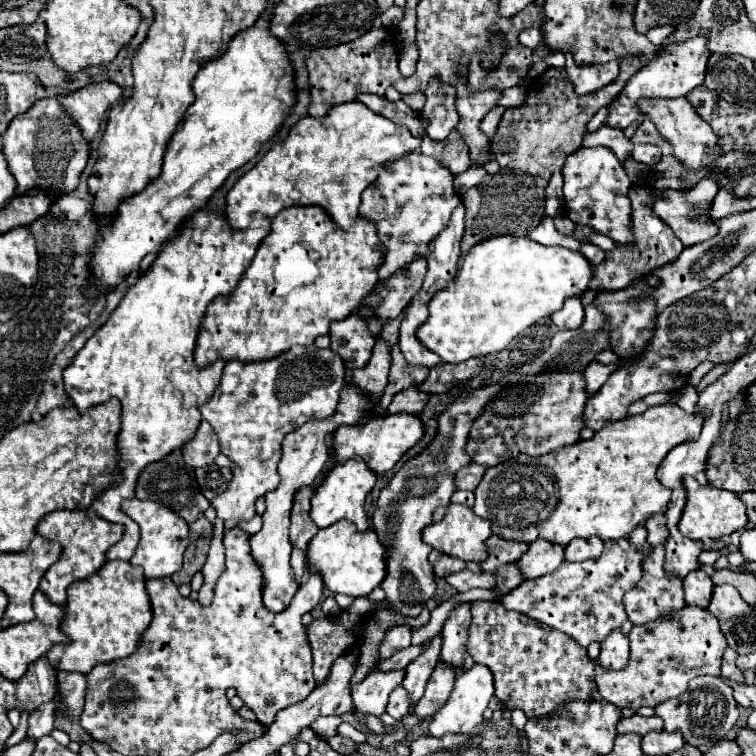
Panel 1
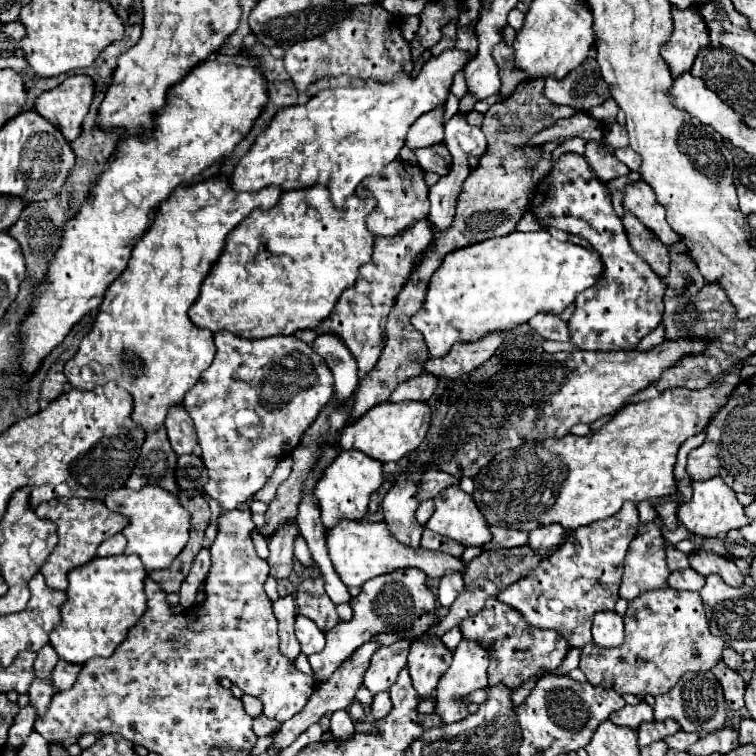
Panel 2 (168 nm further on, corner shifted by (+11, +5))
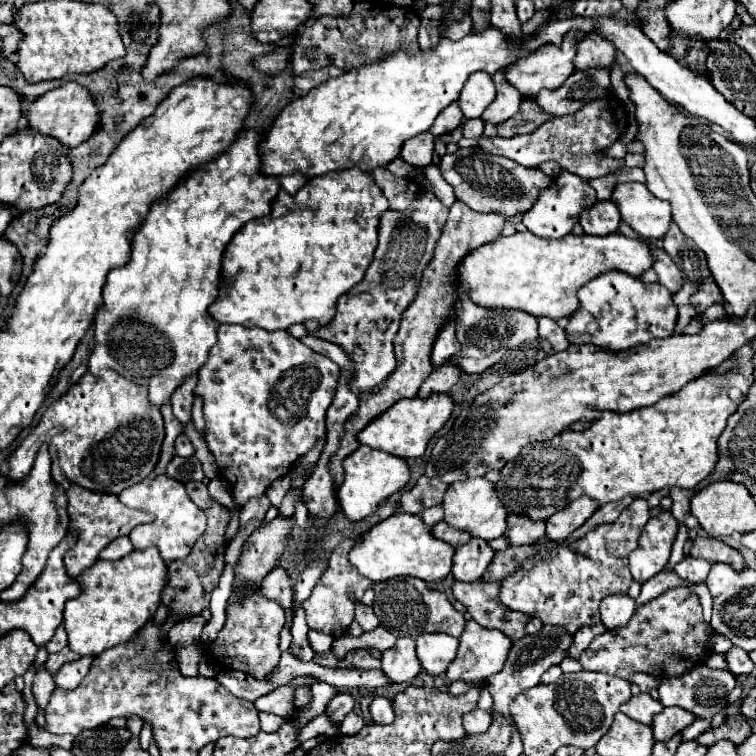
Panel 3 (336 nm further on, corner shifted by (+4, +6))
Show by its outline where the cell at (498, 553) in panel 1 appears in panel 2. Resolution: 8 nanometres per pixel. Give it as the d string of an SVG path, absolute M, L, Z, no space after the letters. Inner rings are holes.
M490 526L490 532L492 532L492 540L484 546L484 550L514 548L514 546L524 546L528 542L528 532L522 532L522 530L508 530L508 528Z

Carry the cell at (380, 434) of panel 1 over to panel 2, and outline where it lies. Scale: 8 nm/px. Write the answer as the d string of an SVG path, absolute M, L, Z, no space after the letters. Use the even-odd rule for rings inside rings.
M386 402L378 404L372 410L368 410L362 418L356 422L344 426L340 434L340 448L342 450L360 450L380 462L400 460L402 456L414 452L422 440L426 438L426 432L430 428L430 416L432 410L426 402Z

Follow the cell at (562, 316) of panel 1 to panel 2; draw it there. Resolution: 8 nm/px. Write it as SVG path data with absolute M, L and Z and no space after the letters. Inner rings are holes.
M536 314L528 322L544 340L568 340L568 326L560 316L554 314Z

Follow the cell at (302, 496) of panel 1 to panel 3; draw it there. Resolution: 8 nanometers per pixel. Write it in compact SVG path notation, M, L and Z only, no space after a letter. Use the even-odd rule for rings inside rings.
M275 567L261 583L261 593L269 599L275 599L281 607L291 607L293 599L293 581L283 567Z

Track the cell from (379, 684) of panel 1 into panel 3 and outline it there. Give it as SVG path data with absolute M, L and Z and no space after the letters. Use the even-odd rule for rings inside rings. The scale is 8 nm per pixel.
M409 637L397 639L395 647L383 651L381 671L391 683L409 683L419 671L419 659L415 655L415 641Z

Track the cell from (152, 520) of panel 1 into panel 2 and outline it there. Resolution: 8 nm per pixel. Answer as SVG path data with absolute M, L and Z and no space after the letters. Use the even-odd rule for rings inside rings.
M148 484L138 492L130 490L130 488L120 488L120 490L114 490L112 494L108 494L104 504L130 518L130 524L122 530L124 538L128 540L126 554L140 556L140 560L144 562L144 566L148 570L168 568L188 542L190 512L180 506L178 496L170 494L168 490L164 490L160 486Z

